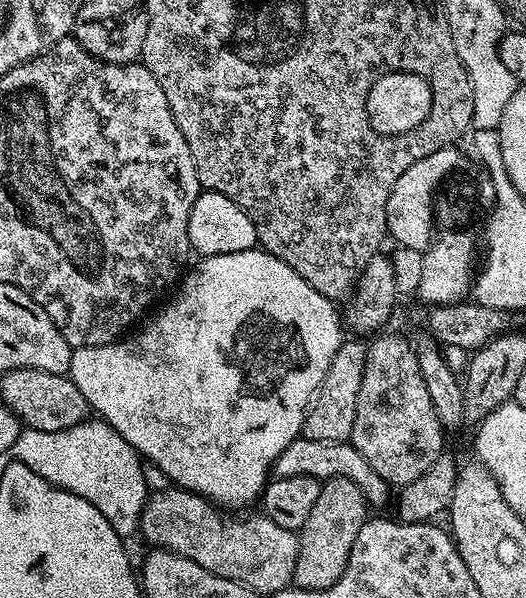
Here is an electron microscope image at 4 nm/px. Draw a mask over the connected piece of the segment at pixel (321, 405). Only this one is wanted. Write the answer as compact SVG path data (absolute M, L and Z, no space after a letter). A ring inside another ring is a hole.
M345 340L341 342L326 376L316 394L308 402L308 411L304 413L303 437L310 440L327 442L346 442L354 432L354 411L358 409L358 388L362 388L362 372L366 372L368 342L364 340Z

